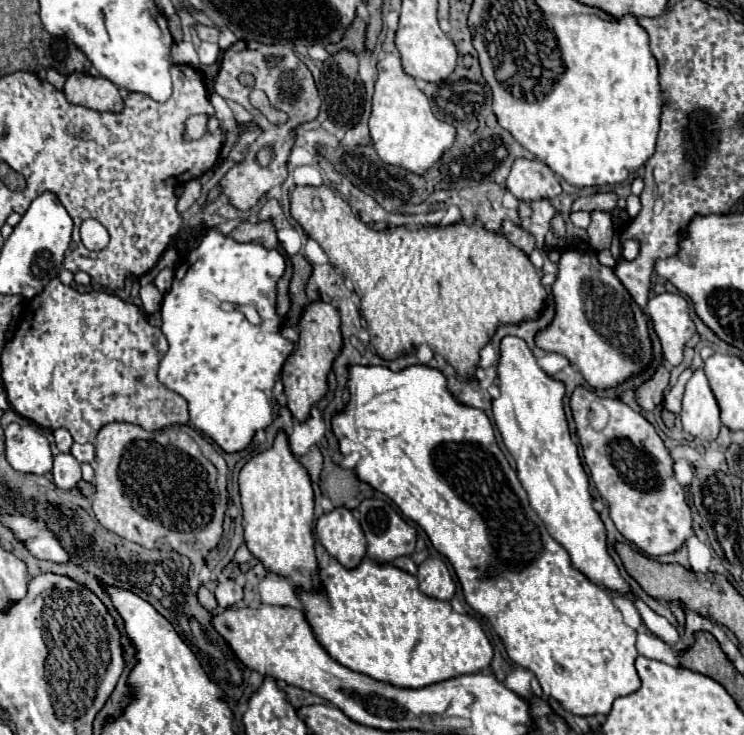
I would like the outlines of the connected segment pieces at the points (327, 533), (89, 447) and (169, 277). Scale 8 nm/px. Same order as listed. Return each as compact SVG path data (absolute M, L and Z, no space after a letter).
M335 507L333 511L323 513L317 519L315 531L327 553L343 567L357 567L357 563L367 553L361 525L347 507Z
M73 443L71 447L71 455L79 461L79 463L93 463L95 459L95 447L93 443Z
M165 267L163 271L159 271L159 275L155 277L155 285L161 293L167 293L171 289L171 283L173 283L173 269Z

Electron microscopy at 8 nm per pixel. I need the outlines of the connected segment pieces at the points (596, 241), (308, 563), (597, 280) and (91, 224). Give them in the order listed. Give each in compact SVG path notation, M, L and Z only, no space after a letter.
M595 211L591 215L591 225L587 227L589 233L589 245L597 253L603 249L609 249L611 237L613 237L613 221L609 211Z
M279 431L275 435L275 441L271 449L251 457L241 473L239 473L239 493L241 493L241 505L243 505L243 527L245 527L245 545L249 551L263 561L267 571L275 571L279 575L285 575L291 579L293 589L303 587L305 591L311 591L319 587L319 567L315 559L315 539L313 539L313 487L307 469L299 463L299 459L289 449L289 441L285 431Z
M561 251L557 279L553 283L555 317L535 335L535 345L553 351L577 365L585 381L595 389L615 387L651 361L647 319L633 303L613 269L599 263L595 251Z
M87 219L83 221L80 227L80 236L82 243L90 251L104 249L110 240L105 227L95 219Z

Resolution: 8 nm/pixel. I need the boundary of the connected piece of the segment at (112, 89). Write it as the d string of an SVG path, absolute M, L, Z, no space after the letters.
M71 73L63 89L65 97L75 105L85 105L95 111L121 111L123 97L119 89L105 77Z

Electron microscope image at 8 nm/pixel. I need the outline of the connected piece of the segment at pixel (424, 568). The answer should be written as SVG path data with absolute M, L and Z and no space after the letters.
M433 557L425 559L419 565L417 579L419 579L419 589L429 597L449 601L455 593L455 583L443 559L433 559Z

